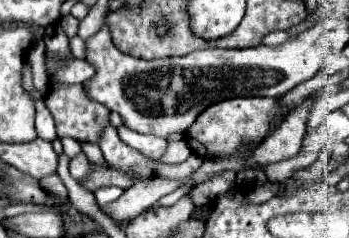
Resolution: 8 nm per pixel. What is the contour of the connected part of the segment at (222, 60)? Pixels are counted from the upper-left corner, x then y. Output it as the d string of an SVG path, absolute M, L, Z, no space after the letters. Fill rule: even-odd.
M105 25L97 35L87 39L87 61L95 67L95 75L89 81L85 81L85 89L89 97L93 97L95 101L101 101L109 111L117 111L125 127L139 133L149 133L149 135L167 139L173 133L185 135L185 131L191 127L195 117L203 109L207 109L211 103L217 103L229 97L275 97L277 99L285 95L295 85L317 75L323 63L323 55L319 49L317 51L313 49L313 27L311 27L299 33L299 37L289 39L281 45L273 45L273 47L259 45L251 49L205 49L205 51L193 51L185 57L165 57L165 59L145 61L145 59L135 59L131 55L117 51L117 47L111 41L109 29ZM171 79L183 79L183 113L179 111L167 113L165 109L165 95L167 95Z

